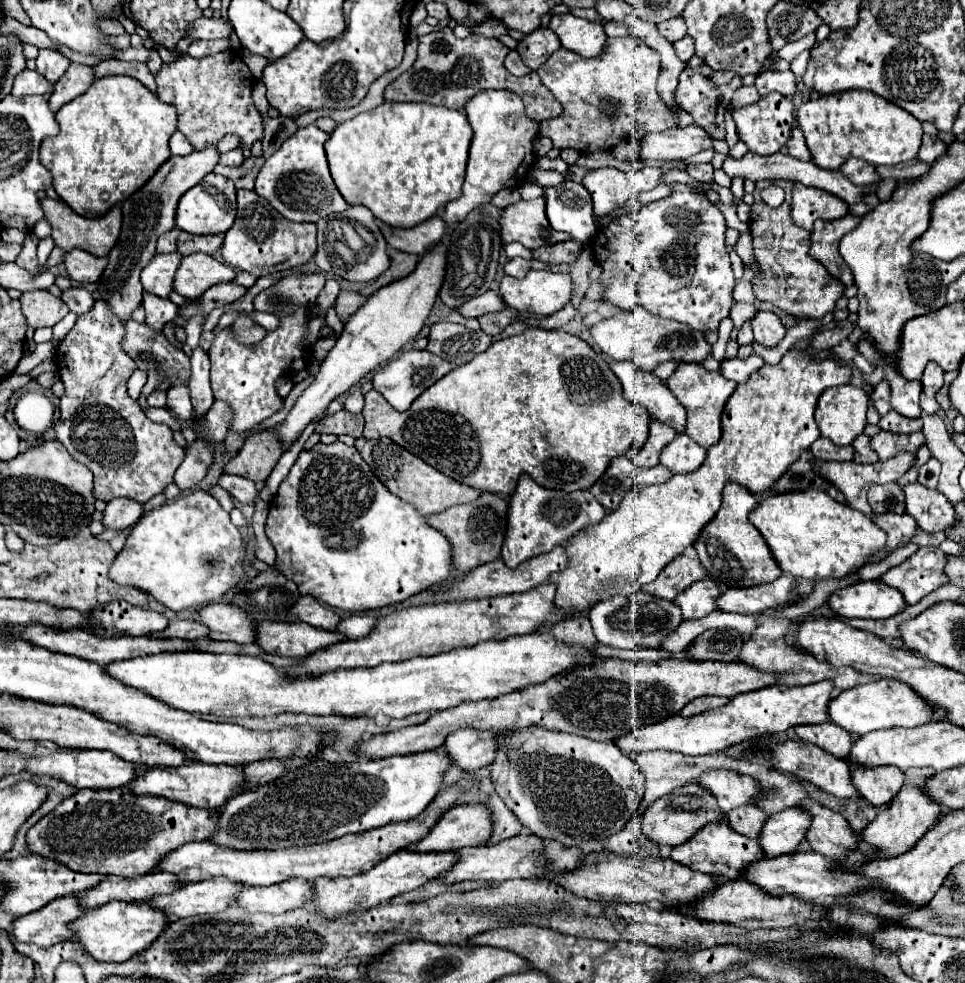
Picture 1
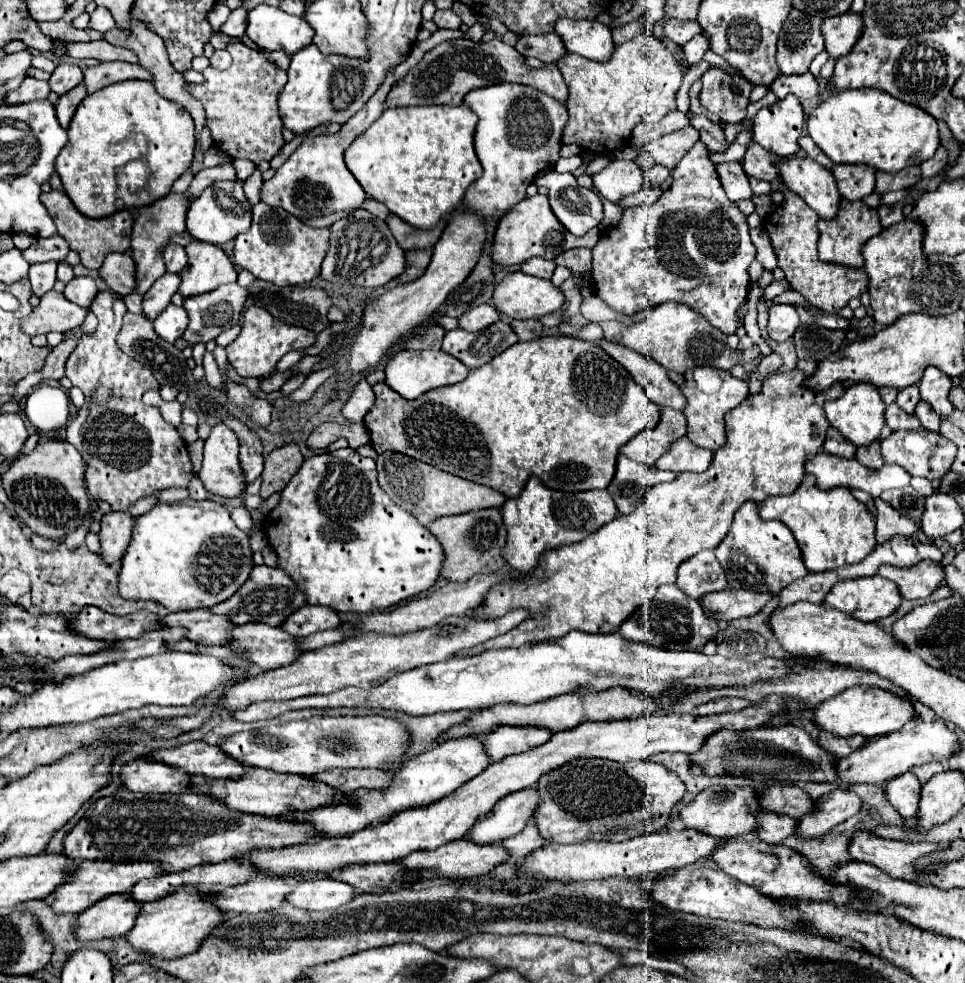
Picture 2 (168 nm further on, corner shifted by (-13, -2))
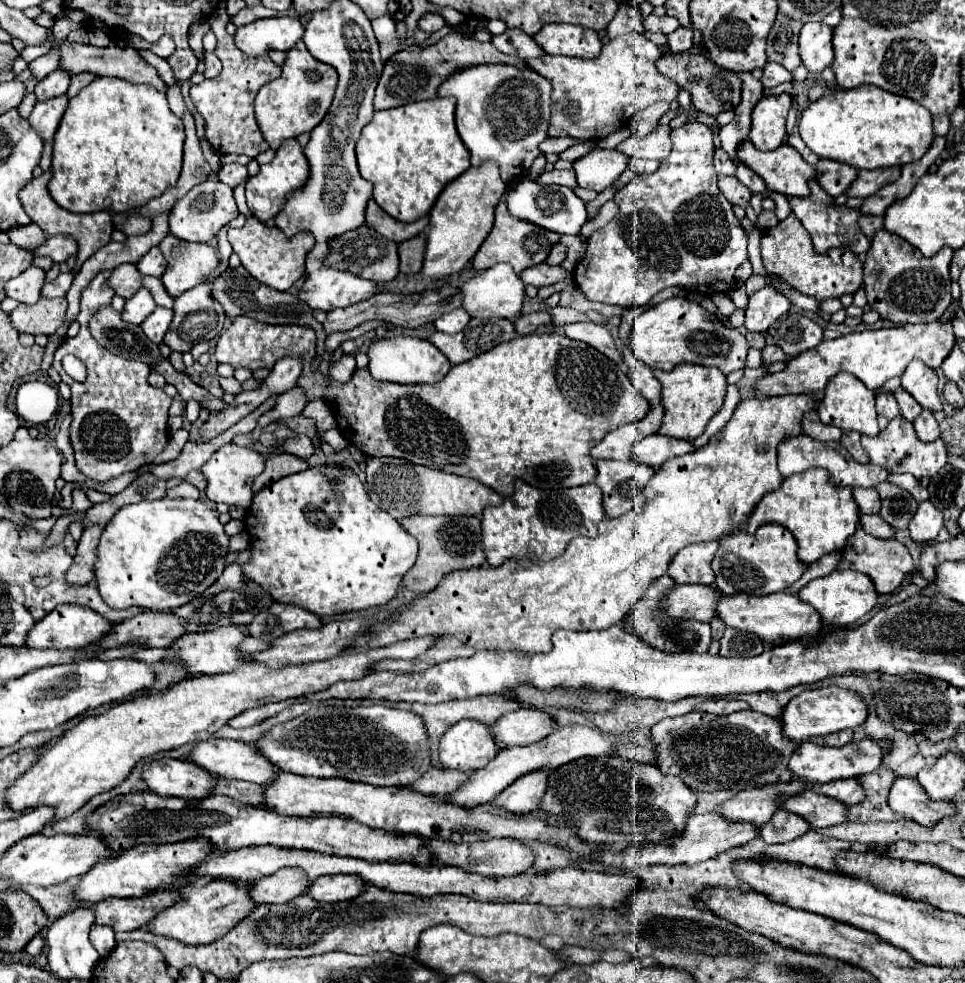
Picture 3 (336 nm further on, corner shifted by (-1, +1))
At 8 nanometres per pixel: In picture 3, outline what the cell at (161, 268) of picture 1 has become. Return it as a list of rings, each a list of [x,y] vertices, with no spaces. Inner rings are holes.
[[[140,289],[132,299],[126,301],[122,309],[122,319],[132,325],[140,325],[152,311],[156,309],[156,303],[148,289]]]

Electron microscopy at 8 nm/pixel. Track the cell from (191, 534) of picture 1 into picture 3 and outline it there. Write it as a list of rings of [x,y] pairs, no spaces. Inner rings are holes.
[[[158,499],[158,501],[140,501],[136,505],[124,505],[120,507],[120,511],[112,517],[112,521],[104,527],[102,535],[100,535],[100,543],[98,543],[98,553],[96,553],[96,563],[94,563],[94,577],[96,577],[96,585],[98,591],[102,595],[102,599],[112,607],[112,609],[128,609],[128,607],[144,607],[144,609],[152,609],[152,611],[160,611],[160,609],[174,609],[180,607],[184,603],[190,603],[192,599],[196,599],[196,595],[202,595],[224,571],[224,557],[228,553],[228,537],[224,533],[222,523],[218,521],[218,515],[214,509],[206,507],[202,501],[194,501],[194,499]]]

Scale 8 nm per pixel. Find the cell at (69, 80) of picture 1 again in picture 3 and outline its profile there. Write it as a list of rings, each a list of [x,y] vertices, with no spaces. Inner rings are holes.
[[[56,97],[50,101],[42,101],[36,103],[32,109],[32,115],[28,117],[28,121],[32,123],[32,127],[36,127],[36,133],[44,139],[44,141],[52,141],[54,133],[58,129],[58,123],[66,111],[66,103],[68,97]]]

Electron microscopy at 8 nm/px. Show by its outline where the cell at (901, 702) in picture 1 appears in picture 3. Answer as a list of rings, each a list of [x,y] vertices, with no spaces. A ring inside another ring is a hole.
[[[830,685],[830,687],[818,687],[818,689],[808,689],[802,691],[800,695],[792,697],[788,701],[788,705],[784,707],[782,715],[780,715],[780,723],[782,723],[782,733],[794,741],[794,743],[802,743],[810,737],[820,737],[820,735],[830,735],[836,731],[842,731],[846,727],[856,729],[864,723],[866,719],[866,705],[862,701],[860,695],[854,695],[848,689]]]

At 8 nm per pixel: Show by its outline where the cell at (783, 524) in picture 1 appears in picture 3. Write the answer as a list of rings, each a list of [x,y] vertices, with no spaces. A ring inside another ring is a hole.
[[[810,469],[786,477],[776,491],[764,495],[748,519],[746,531],[752,535],[760,525],[766,523],[778,523],[790,529],[798,541],[800,561],[814,563],[822,555],[844,549],[848,537],[854,535],[858,527],[858,505],[852,499],[852,489],[836,487],[836,483],[828,481],[828,471],[824,469]]]

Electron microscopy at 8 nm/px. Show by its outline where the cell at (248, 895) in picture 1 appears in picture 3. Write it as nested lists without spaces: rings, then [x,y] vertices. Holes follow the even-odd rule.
[[[328,875],[316,879],[306,893],[318,901],[332,903],[354,899],[356,895],[360,895],[362,889],[364,879],[356,879],[356,875]]]

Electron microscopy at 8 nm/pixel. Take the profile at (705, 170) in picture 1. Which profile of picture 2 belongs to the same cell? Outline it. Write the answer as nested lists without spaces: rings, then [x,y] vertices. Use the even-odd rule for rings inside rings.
[[[740,162],[716,164],[716,172],[718,172],[718,178],[720,178],[720,182],[722,182],[724,190],[726,190],[726,196],[728,196],[732,202],[746,200],[746,198],[752,196],[748,178],[746,178]]]

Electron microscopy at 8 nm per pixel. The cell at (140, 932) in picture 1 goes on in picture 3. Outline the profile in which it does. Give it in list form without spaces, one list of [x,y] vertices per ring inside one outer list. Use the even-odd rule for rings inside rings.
[[[198,877],[196,883],[180,889],[180,895],[184,899],[158,913],[156,919],[146,925],[146,929],[154,935],[172,937],[188,945],[214,943],[218,937],[222,939],[228,931],[232,931],[236,923],[244,919],[244,915],[250,915],[256,909],[256,903],[248,899],[248,887],[252,887],[252,883],[232,883],[232,879]]]

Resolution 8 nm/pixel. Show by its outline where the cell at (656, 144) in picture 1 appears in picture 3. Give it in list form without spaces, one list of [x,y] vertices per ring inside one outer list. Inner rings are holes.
[[[659,120],[656,121],[656,129],[652,133],[648,133],[646,137],[638,139],[638,137],[628,137],[626,141],[620,143],[620,151],[626,153],[628,157],[642,157],[642,159],[656,159],[662,161],[670,155],[672,149],[672,141],[670,141],[670,127],[660,125]]]

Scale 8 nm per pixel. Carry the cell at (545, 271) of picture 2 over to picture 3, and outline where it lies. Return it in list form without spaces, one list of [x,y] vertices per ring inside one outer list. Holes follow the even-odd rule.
[[[540,263],[540,265],[530,267],[528,271],[522,273],[522,281],[526,285],[534,285],[534,287],[556,285],[568,277],[570,277],[570,273],[564,267],[550,267],[548,263]]]

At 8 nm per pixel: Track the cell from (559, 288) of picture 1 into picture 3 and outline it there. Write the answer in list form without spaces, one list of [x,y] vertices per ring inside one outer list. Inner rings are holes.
[[[508,263],[494,265],[492,269],[486,269],[480,275],[468,279],[460,287],[460,291],[464,291],[462,307],[468,311],[470,317],[478,317],[478,319],[492,319],[492,317],[516,319],[520,309],[522,309],[522,303],[526,299],[522,279],[512,271],[512,267]]]

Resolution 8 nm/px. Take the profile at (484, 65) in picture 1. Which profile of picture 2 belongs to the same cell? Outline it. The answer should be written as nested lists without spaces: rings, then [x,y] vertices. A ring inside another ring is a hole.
[[[448,40],[432,48],[424,60],[396,84],[388,92],[386,106],[396,108],[396,106],[420,106],[420,104],[452,104],[460,106],[464,102],[464,96],[470,90],[500,84],[500,82],[514,82],[514,84],[524,84],[532,86],[558,102],[568,100],[568,88],[564,84],[562,74],[558,72],[556,64],[544,64],[540,70],[532,70],[524,64],[524,58],[514,50],[514,46],[504,44],[502,40],[492,40],[492,42],[472,42],[472,40]]]

